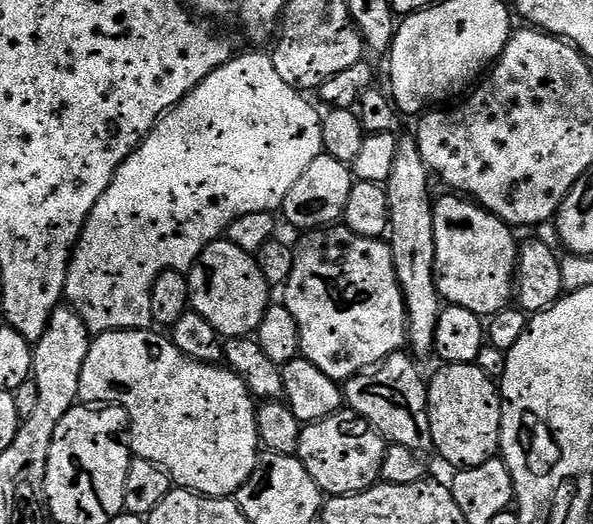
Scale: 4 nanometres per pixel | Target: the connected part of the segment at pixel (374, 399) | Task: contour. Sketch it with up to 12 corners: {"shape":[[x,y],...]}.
{"shape":[[405,350],[345,380],[387,444],[435,450],[428,383]]}

